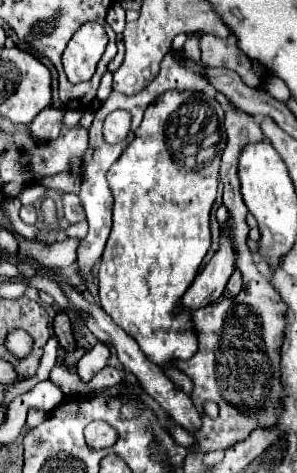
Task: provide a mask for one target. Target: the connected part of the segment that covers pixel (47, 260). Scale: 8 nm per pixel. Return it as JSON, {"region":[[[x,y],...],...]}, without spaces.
{"region":[[[17,237],[17,239],[19,239],[19,251],[25,257],[33,257],[39,265],[49,267],[49,269],[51,267],[61,269],[75,263],[77,247],[81,243],[81,239],[73,239],[73,237],[67,237],[53,245],[43,245],[37,239],[25,239],[25,237]]]}

